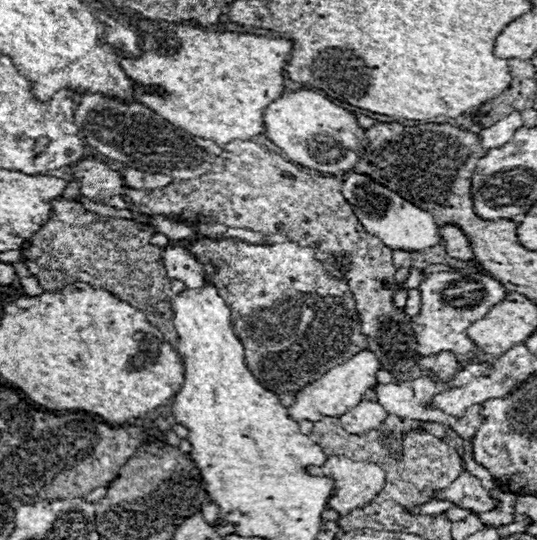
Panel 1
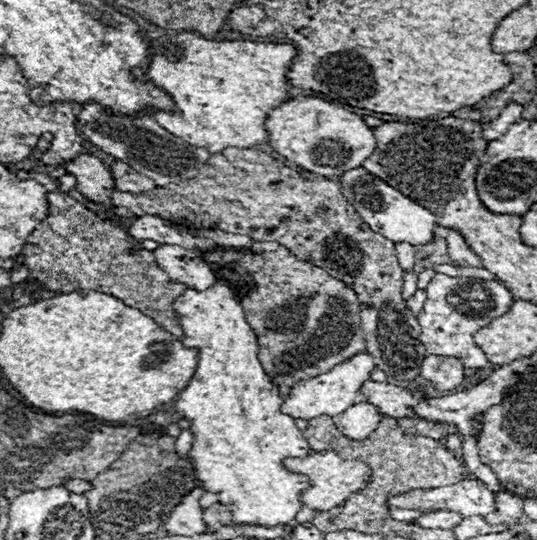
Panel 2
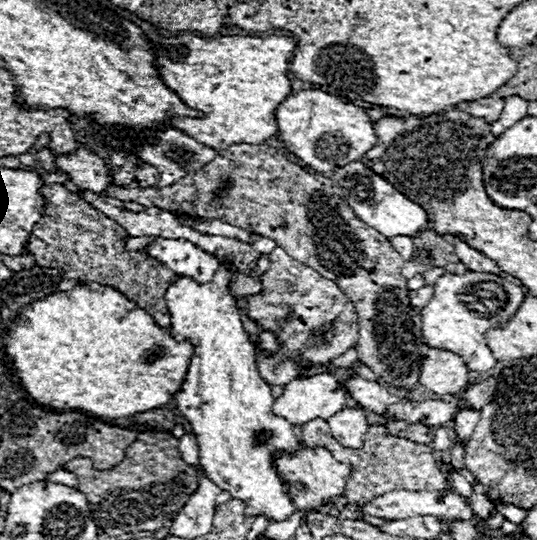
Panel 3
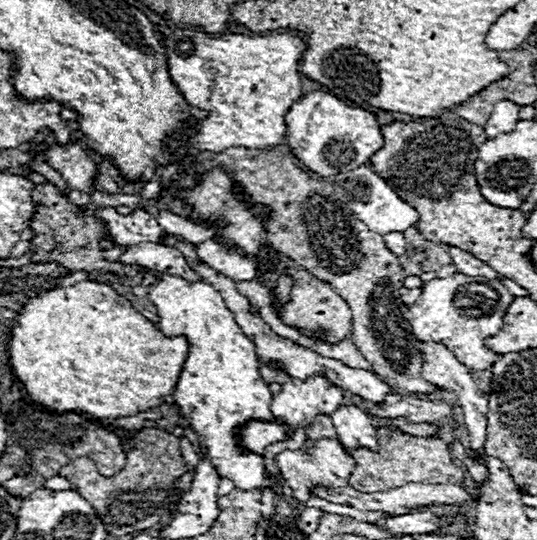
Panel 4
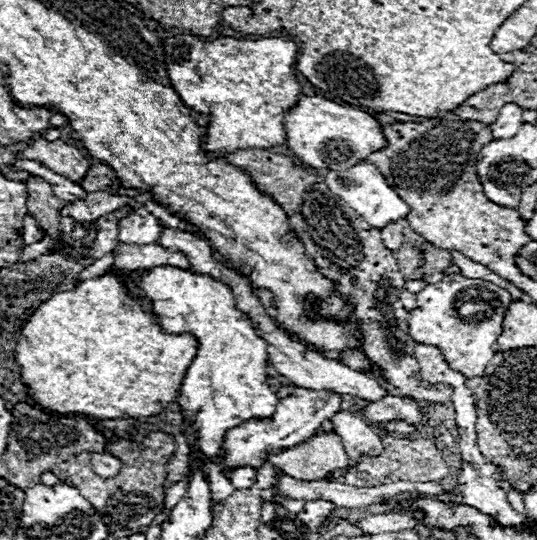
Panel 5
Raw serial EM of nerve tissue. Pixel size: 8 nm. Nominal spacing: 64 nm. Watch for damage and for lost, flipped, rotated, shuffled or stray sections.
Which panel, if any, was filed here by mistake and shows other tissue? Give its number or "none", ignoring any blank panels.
none

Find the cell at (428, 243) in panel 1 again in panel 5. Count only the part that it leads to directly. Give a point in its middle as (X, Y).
(363, 188)

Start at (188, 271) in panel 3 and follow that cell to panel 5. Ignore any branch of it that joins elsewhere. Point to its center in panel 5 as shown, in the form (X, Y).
(136, 257)

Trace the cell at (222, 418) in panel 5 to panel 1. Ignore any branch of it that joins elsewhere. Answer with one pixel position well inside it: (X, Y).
(252, 454)

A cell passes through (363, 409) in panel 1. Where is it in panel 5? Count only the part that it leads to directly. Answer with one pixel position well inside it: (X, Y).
(359, 440)

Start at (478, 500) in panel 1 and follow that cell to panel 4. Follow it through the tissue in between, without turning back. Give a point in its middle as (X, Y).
(399, 501)

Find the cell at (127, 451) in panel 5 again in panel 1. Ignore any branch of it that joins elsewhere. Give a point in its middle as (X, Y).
(160, 487)

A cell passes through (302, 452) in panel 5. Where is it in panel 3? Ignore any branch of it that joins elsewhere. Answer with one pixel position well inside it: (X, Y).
(312, 477)

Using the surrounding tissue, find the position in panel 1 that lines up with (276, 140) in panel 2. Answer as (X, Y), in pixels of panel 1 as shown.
(278, 134)

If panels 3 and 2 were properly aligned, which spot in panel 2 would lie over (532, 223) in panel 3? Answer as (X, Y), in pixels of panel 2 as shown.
(525, 224)

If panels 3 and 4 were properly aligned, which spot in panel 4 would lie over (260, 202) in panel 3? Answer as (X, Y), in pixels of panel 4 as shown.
(254, 206)

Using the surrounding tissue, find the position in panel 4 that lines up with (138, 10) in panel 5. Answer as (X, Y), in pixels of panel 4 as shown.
(143, 5)

